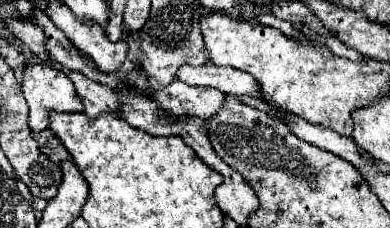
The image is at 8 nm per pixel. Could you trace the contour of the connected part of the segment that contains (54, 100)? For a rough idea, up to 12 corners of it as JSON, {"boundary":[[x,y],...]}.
{"boundary":[[30,64],[22,92],[30,130],[50,112],[84,112],[74,84],[50,64]]}

